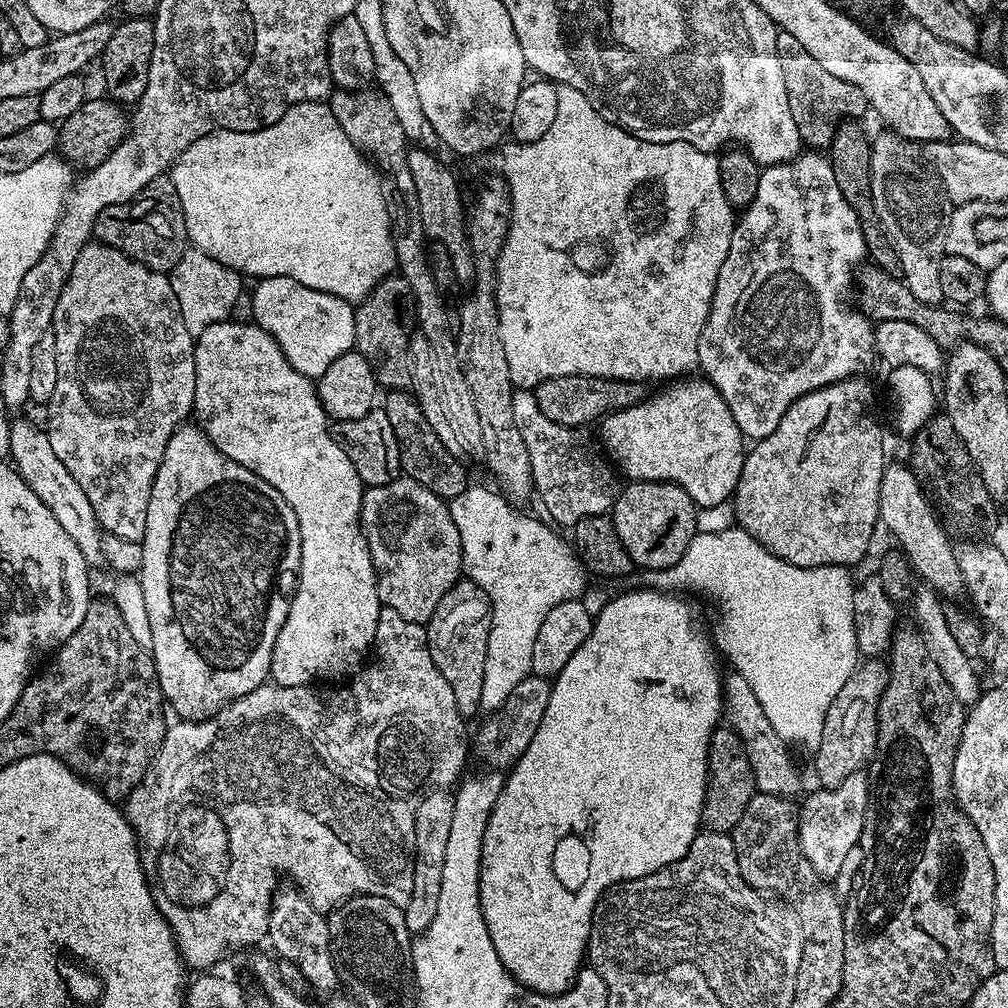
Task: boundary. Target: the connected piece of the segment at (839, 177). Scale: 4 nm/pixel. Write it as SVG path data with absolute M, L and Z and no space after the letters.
M849 118L837 123L836 133L826 155L832 162L834 178L838 181L838 190L842 190L842 198L846 198L846 202L850 202L850 206L856 211L856 216L862 226L864 246L871 263L881 268L886 274L902 277L902 266L898 262L898 254L894 254L894 246L890 246L882 226L876 220L876 211L872 201L872 183L870 182L871 153L872 141L869 133L864 133L864 128L860 122Z

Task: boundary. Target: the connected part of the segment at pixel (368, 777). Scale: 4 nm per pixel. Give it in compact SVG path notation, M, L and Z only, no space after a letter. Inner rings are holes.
M381 607L380 617L378 618L378 630L376 631L376 639L374 641L374 656L376 652L376 664L369 663L367 667L363 669L355 677L357 678L353 684L348 684L345 688L336 688L340 686L316 686L312 687L307 684L302 686L278 686L271 682L265 682L257 686L254 690L250 690L250 694L245 696L240 696L238 699L232 701L231 704L227 704L221 712L215 712L209 720L180 720L175 722L176 724L169 723L167 725L164 741L160 744L160 749L156 752L156 757L152 760L152 765L146 770L146 774L142 778L142 782L138 782L138 786L130 793L130 795L123 801L122 811L125 816L127 816L130 826L134 830L136 835L136 845L140 851L140 861L142 862L142 870L144 871L144 877L146 882L150 886L150 894L154 898L154 902L158 906L158 910L162 914L162 918L166 918L166 922L170 926L170 930L174 934L176 939L176 949L180 952L180 959L184 961L185 965L189 969L200 968L196 970L212 970L215 969L214 966L223 958L227 952L232 952L235 948L240 948L243 944L256 944L261 939L262 941L268 935L268 919L272 913L272 902L274 899L274 893L277 891L276 888L276 872L288 872L288 876L293 885L299 891L303 892L307 896L308 901L314 906L314 910L329 914L336 911L336 909L348 901L354 896L360 895L378 895L382 898L389 899L390 902L396 903L398 905L405 905L410 902L410 893L414 890L414 858L416 857L416 843L414 842L414 822L416 821L416 808L420 805L422 797L429 790L435 789L436 784L440 780L440 776L436 772L449 772L450 775L459 777L460 771L464 768L464 763L467 762L468 756L470 760L470 732L464 729L464 724L466 724L466 718L458 710L458 702L454 702L454 690L450 690L450 682L446 682L446 678L442 678L442 670L438 670L438 666L434 666L434 658L430 658L430 650L428 649L428 633L426 631L425 625L415 624L410 622L406 618L402 618L402 614L398 614L398 610L390 610L386 607ZM236 796L260 796L256 798L256 810L250 812L248 804L244 804L244 800L236 800ZM226 804L228 806L228 818L224 820L224 812L220 812L220 806ZM228 820L230 820L230 826L232 828L244 828L250 830L250 838L256 836L258 838L258 870L254 870L254 866L250 866L250 886L246 888L246 892L250 894L236 894L236 888L238 884L236 882L230 882L228 886L228 880L232 880L232 860L236 860L236 856L232 856L232 832L228 832Z

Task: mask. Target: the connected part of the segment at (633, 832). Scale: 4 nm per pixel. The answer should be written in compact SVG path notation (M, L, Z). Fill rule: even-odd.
M659 590L639 591L624 592L621 596L613 595L609 599L607 607L601 609L594 616L592 629L586 638L586 642L582 642L582 646L578 646L578 650L574 650L570 662L566 662L566 666L562 666L560 673L552 680L552 697L550 698L550 702L546 702L546 714L542 714L542 726L538 726L538 734L530 741L530 746L526 746L524 753L516 759L515 764L512 765L510 771L504 776L502 794L498 794L498 802L494 802L494 810L490 814L490 822L486 822L486 834L482 834L480 901L482 902L482 914L486 918L486 930L490 930L490 942L496 944L498 958L502 958L502 966L506 966L506 970L511 974L517 985L521 989L528 988L524 990L527 990L529 993L540 992L544 996L556 996L559 992L567 990L575 982L576 976L586 960L594 906L600 900L600 893L603 889L613 888L614 885L620 884L624 880L637 880L642 876L648 876L652 872L657 872L666 866L670 866L674 862L678 862L684 857L686 850L690 850L694 838L699 836L702 831L704 799L706 798L706 790L708 789L708 751L710 750L710 738L714 734L714 730L721 723L724 710L724 681L722 679L722 671L720 672L719 666L716 665L718 652L714 647L713 641L709 637L708 640L704 637L704 632L700 629L700 620L696 617L695 610L684 601L687 599L683 595Z

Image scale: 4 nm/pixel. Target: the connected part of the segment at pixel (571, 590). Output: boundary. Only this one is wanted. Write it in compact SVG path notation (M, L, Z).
M469 486L465 492L447 501L447 505L454 518L454 526L458 526L458 538L462 542L463 571L467 579L486 590L492 607L490 638L486 646L486 674L482 674L480 699L481 709L491 714L504 705L510 694L514 694L514 686L518 686L518 682L533 675L534 638L538 638L538 630L542 630L546 614L550 614L558 602L581 599L586 589L586 569L580 563L575 547L565 537L564 541L551 523L543 524L532 516L526 516L522 513L524 511L509 504L508 499L500 495L495 487Z

